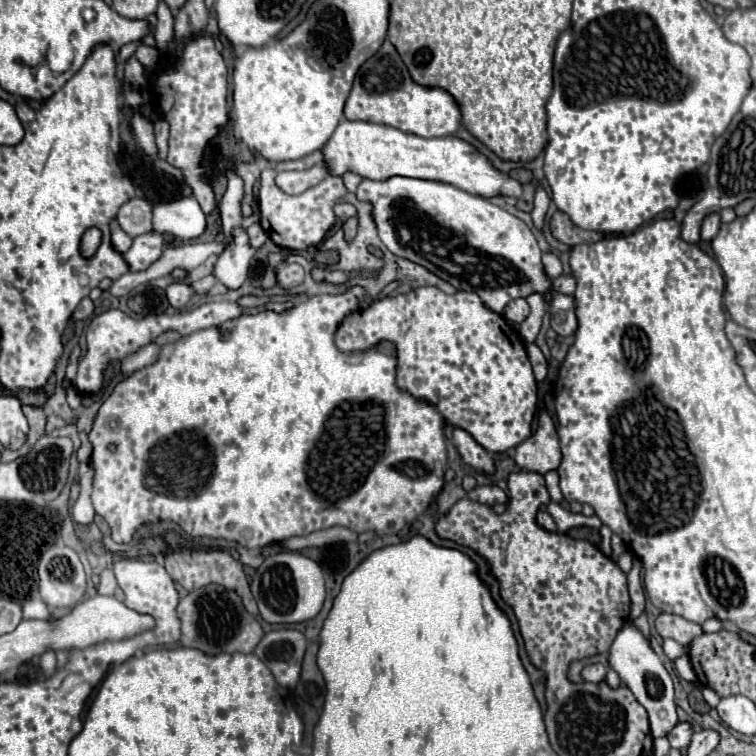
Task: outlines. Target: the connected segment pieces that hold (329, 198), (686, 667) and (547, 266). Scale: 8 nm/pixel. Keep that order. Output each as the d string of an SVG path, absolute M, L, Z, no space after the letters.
M314 151L312 155L302 157L298 161L278 163L276 167L262 171L262 177L260 177L260 193L258 193L260 215L264 219L268 219L270 231L280 239L280 245L286 249L308 249L310 245L318 245L320 241L324 241L326 233L336 223L336 215L334 215L332 207L348 193L344 183L342 183L342 177L328 177L322 183L310 187L308 191L304 191L300 195L286 195L276 187L274 177L278 175L278 171L282 171L282 169L308 169L314 165L314 157L322 157L322 151Z
M684 655L684 657L678 657L674 665L676 665L676 671L678 671L678 675L680 675L682 679L690 681L692 685L696 685L696 675L694 675L694 669L692 669L690 659L688 659L686 655Z
M544 253L542 255L542 265L544 265L544 271L546 271L546 277L548 279L556 279L562 275L562 263L556 255L552 253Z

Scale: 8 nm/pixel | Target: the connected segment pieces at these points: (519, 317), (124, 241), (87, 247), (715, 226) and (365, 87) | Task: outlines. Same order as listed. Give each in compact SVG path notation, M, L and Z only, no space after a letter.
M522 297L512 299L512 301L506 305L506 309L504 309L504 315L506 315L508 319L516 321L516 323L522 323L522 321L528 317L528 313L530 313L530 307L528 307L526 299L522 299Z
M114 219L114 221L111 222L110 230L111 230L111 241L115 249L121 253L127 251L131 247L133 239L126 235L126 233L119 226L116 219Z
M92 227L82 237L82 253L86 257L90 257L90 255L94 255L94 251L96 251L98 245L100 245L100 231L96 227Z
M718 213L708 215L708 217L704 219L704 223L702 223L702 239L704 239L704 241L712 241L712 239L716 237L718 229L720 229L720 215L718 215Z
M388 39L378 49L378 53L372 55L358 69L352 91L346 99L344 117L352 121L370 121L370 123L390 125L420 137L454 135L462 127L462 113L456 99L440 87L424 87L414 83L398 51Z

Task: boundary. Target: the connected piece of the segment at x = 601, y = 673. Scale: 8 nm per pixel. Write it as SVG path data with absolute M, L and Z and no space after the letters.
M592 663L592 665L586 665L586 667L582 669L582 679L584 679L584 681L590 681L590 683L600 683L600 681L604 681L606 671L608 671L606 665L602 665L602 663Z

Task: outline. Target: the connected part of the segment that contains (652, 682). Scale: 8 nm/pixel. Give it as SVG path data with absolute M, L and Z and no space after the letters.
M628 621L618 631L618 635L612 641L612 647L608 651L608 663L610 663L610 669L614 669L620 675L622 683L634 693L636 701L646 709L648 719L650 719L652 737L664 737L678 723L672 677L666 671L666 667L662 665L662 661L658 659L658 655L652 651L648 639L642 635L642 631L634 623Z

